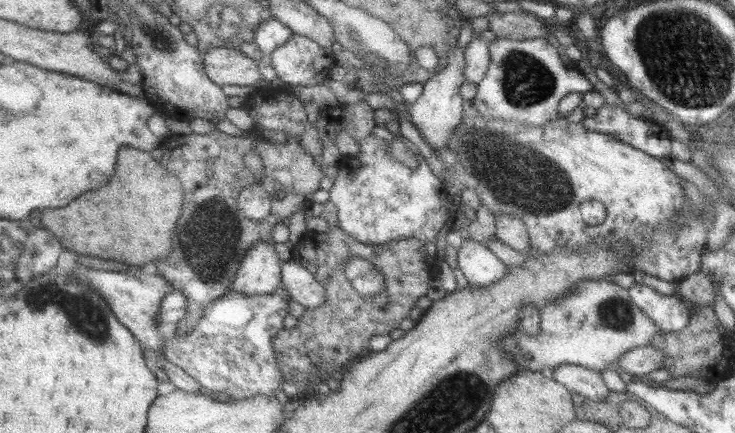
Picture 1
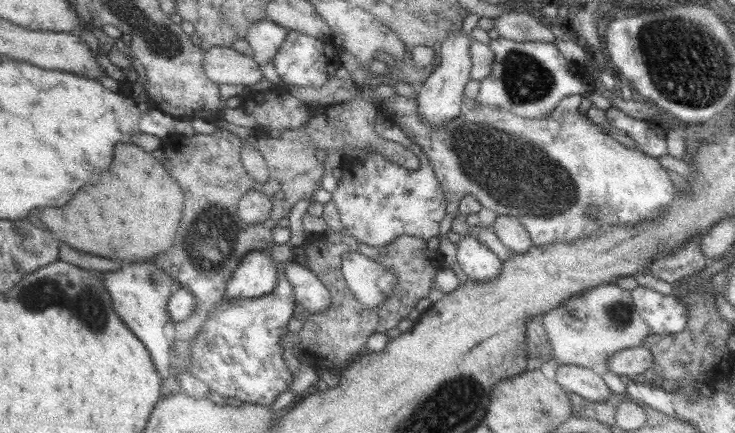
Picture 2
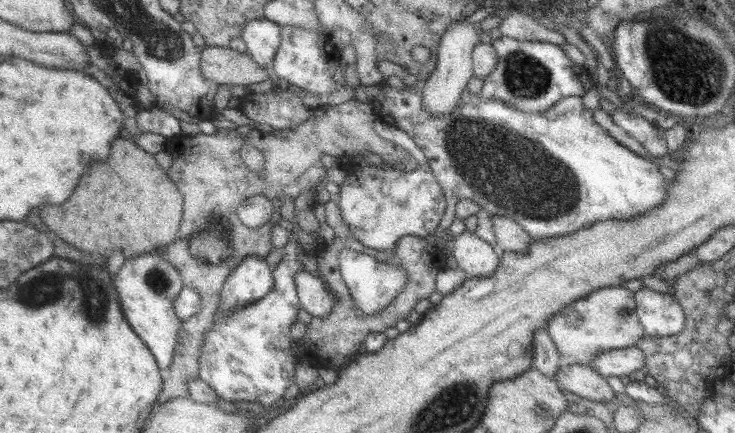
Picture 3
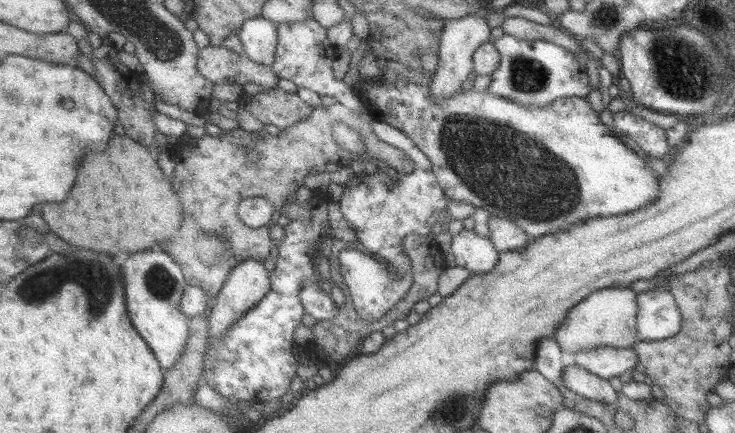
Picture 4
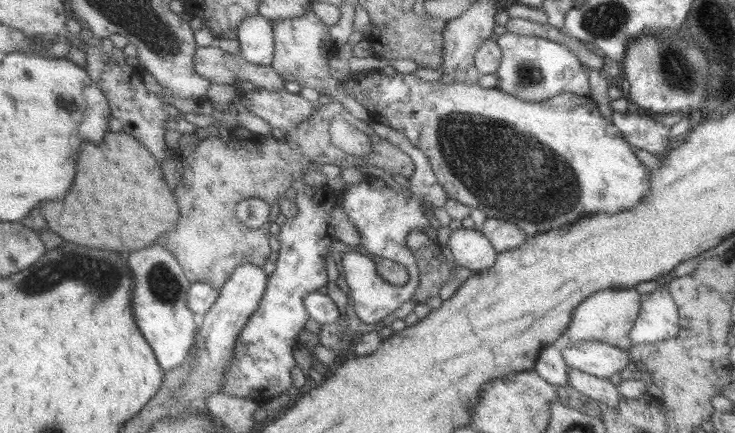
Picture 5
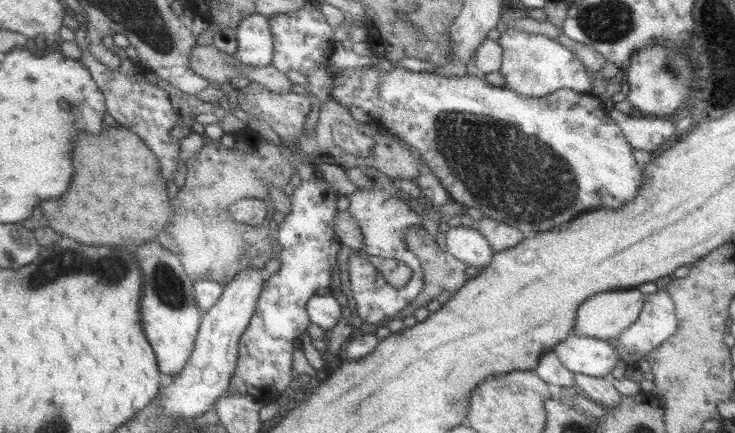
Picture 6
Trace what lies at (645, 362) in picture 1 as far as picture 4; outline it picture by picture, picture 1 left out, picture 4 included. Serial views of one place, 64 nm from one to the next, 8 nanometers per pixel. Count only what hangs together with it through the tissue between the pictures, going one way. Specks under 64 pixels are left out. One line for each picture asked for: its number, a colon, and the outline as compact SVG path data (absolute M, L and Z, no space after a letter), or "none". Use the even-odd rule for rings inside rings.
2: M645 346L625 348L605 362L605 372L611 372L615 376L633 378L645 374L647 370L651 370L651 350Z
3: M631 346L631 348L601 352L587 366L593 368L603 378L619 378L619 376L631 376L637 370L645 370L643 364L645 364L645 356L641 348Z
4: M599 346L599 348L591 348L591 350L581 350L573 356L573 366L579 366L595 376L599 376L601 380L609 380L609 378L619 378L625 372L635 372L637 366L637 352L633 348L627 350L619 350L619 348L607 348L607 346Z

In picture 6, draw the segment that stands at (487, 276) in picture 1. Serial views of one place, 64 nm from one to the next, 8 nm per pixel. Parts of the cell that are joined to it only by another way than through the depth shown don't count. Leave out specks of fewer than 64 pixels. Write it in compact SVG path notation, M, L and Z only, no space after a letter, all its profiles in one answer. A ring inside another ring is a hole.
M475 226L451 228L447 232L447 248L463 264L467 264L467 268L475 266L477 270L487 268L495 256L495 250L491 248L489 240Z

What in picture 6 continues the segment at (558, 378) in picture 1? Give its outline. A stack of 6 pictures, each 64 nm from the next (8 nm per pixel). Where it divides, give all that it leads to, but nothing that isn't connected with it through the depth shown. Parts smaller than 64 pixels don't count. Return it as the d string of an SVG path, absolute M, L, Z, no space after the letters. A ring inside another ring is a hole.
M573 374L573 382L577 388L581 388L581 396L603 406L605 410L617 408L623 400L617 394L617 390L613 388L609 378L593 378L593 376L583 376L583 374Z

